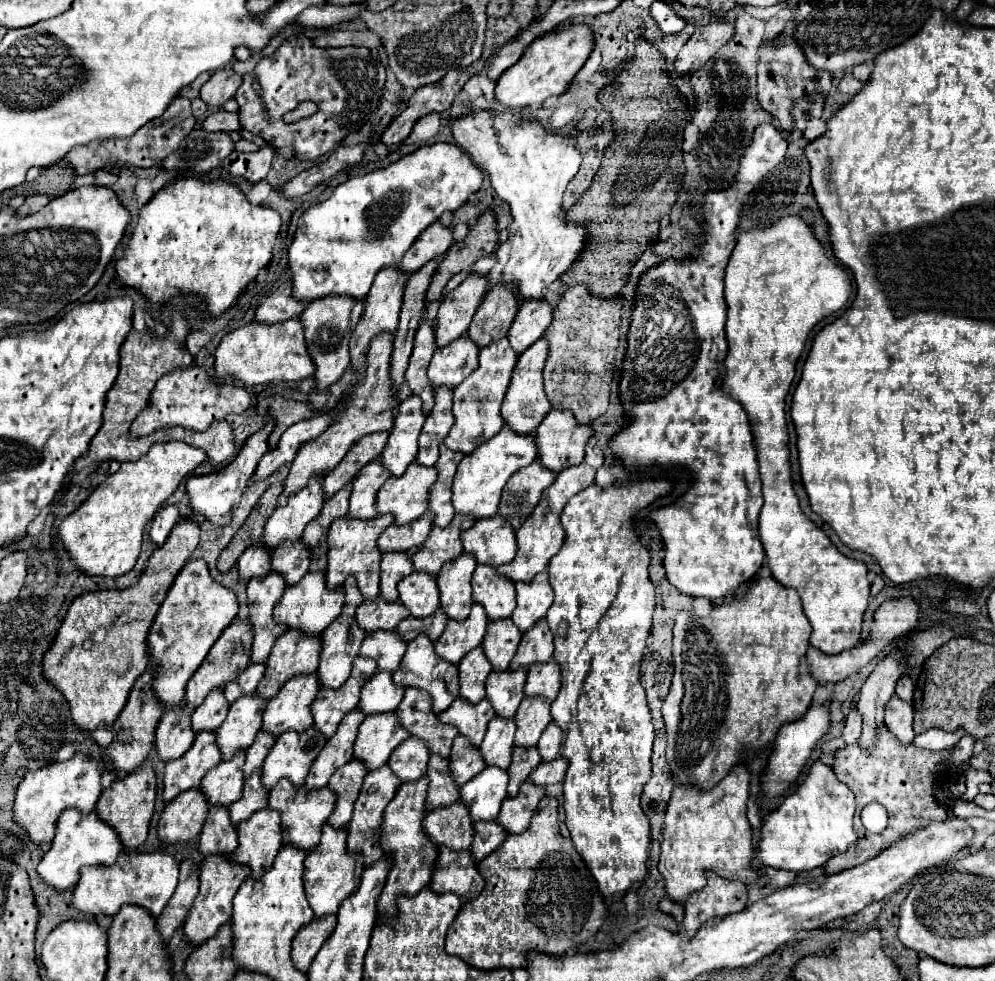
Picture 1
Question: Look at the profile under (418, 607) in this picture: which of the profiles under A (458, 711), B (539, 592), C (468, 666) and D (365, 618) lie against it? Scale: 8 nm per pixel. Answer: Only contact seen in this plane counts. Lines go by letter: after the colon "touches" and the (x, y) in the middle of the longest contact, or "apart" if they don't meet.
A: apart
B: apart
C: apart
D: touches (404, 606)

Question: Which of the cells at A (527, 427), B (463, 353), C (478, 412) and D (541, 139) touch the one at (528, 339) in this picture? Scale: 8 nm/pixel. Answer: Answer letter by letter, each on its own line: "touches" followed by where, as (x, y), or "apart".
A: touches (530, 345)
B: apart
C: touches (511, 346)
D: touches (531, 301)

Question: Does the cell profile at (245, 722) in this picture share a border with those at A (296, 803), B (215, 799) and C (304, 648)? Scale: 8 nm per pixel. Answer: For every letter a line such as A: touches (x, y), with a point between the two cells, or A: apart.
A: apart
B: touches (233, 756)
C: touches (261, 697)

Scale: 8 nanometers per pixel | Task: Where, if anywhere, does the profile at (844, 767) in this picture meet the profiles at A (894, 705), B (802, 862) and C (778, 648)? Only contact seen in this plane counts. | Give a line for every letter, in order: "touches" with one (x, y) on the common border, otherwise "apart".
A: touches (895, 735)
B: touches (852, 817)
C: apart

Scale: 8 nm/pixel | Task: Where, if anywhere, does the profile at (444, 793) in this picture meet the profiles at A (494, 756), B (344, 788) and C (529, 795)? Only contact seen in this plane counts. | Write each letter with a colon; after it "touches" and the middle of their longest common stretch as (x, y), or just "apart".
A: apart
B: apart
C: apart

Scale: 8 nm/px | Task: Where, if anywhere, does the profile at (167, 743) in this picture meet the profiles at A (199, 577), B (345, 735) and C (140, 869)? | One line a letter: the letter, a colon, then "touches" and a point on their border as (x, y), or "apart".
A: touches (172, 709)
B: apart
C: apart

